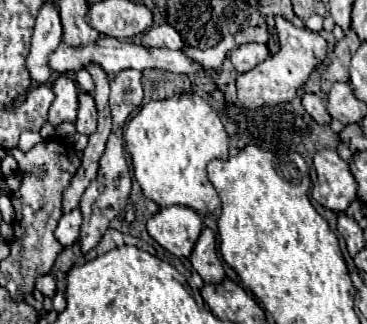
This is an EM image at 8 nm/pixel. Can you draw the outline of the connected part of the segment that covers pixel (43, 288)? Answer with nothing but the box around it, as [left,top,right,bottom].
[37,275,55,297]

